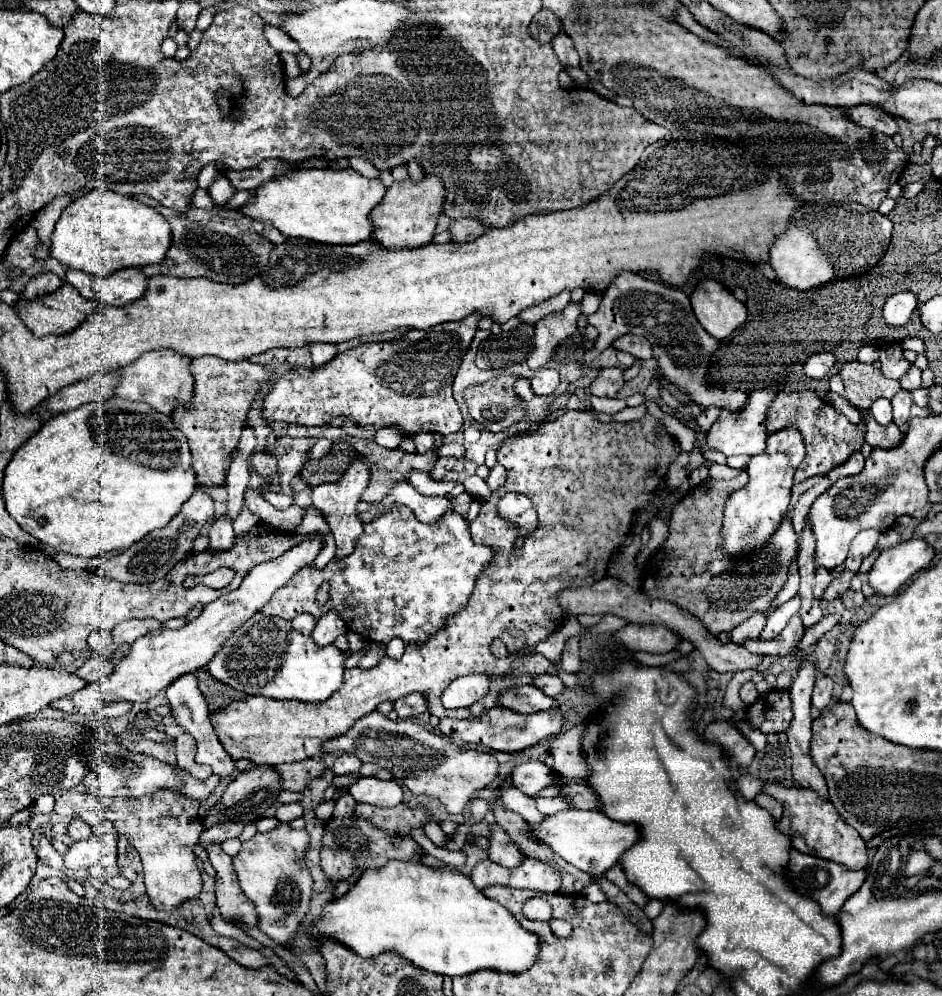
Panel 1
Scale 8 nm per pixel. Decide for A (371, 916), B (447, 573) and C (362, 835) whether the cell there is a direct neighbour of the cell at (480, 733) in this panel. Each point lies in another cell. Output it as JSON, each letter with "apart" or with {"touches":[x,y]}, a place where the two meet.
{"A":"apart","B":"apart","C":"apart"}

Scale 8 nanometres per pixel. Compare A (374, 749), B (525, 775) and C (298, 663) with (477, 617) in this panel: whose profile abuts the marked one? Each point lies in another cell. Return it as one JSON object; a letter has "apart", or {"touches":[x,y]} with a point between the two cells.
{"A":{"touches":[345,732]},"B":"apart","C":{"touches":[300,699]}}

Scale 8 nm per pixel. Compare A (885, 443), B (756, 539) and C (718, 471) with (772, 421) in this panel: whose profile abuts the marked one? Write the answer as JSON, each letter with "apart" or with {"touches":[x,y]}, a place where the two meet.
{"A":{"touches":[865,429]},"B":{"touches":[803,441]},"C":"apart"}

